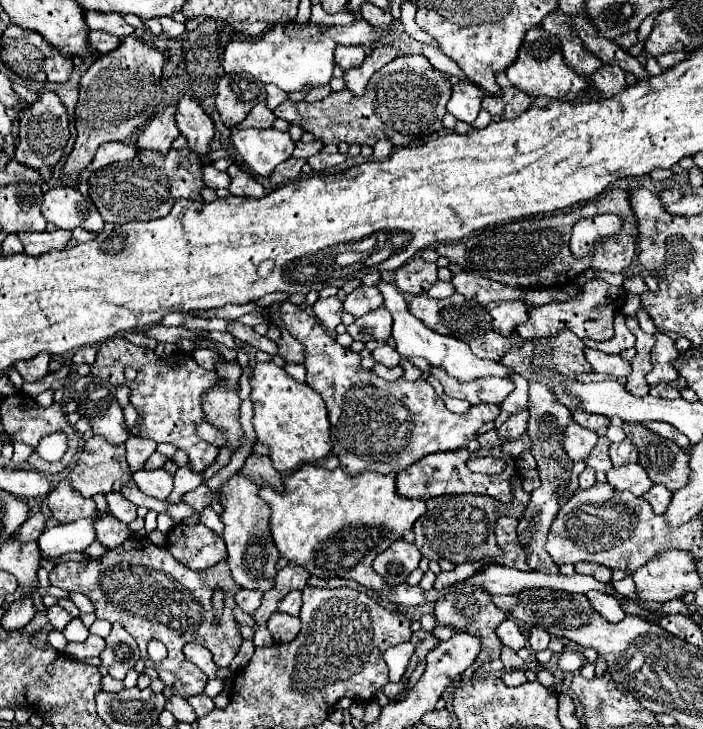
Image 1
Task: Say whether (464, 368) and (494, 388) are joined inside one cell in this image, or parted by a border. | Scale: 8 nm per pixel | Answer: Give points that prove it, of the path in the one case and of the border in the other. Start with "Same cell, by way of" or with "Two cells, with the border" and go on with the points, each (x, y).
Two cells, with the border (431, 365), (444, 368), (448, 375), (453, 376), (453, 378), (460, 380), (462, 383), (469, 383), (487, 376), (510, 379)

